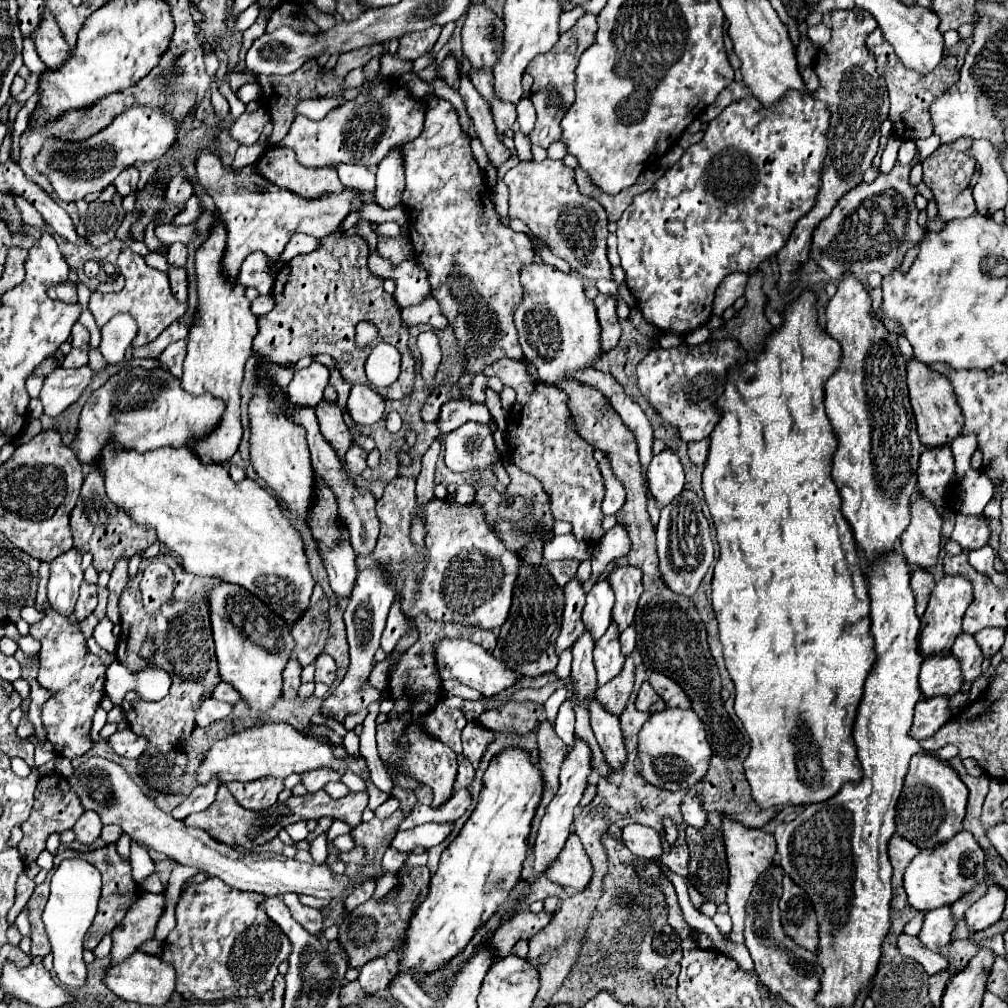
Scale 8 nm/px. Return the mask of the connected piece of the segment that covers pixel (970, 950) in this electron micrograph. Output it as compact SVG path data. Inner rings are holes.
M951 939L951 943L941 949L941 955L947 957L955 971L961 971L975 953L977 945L971 945L967 939Z

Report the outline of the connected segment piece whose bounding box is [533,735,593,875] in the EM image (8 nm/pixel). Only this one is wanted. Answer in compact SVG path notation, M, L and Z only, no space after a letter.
M577 735L573 737L573 747L567 751L563 763L561 763L561 787L557 791L557 795L553 797L553 801L547 805L547 811L541 819L541 825L539 825L539 835L537 835L537 841L535 841L535 873L543 873L559 855L559 851L563 849L563 843L567 841L569 837L569 827L573 823L573 817L575 817L575 807L579 805L587 785L589 785L589 775L593 773L593 757L591 757L591 747L579 739Z

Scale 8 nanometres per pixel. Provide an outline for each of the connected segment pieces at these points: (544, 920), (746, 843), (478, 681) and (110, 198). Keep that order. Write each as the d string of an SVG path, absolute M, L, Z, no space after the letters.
M517 911L511 919L503 921L493 933L491 939L495 939L495 951L499 951L499 957L503 959L505 955L511 953L511 947L519 939L531 939L537 931L541 931L551 919L551 913L541 911L541 913L531 913L531 911Z
M721 817L721 831L723 831L723 843L727 853L727 865L729 865L729 889L727 889L727 905L729 915L733 919L733 931L729 933L729 939L733 943L743 943L743 921L745 921L745 903L751 895L751 889L757 881L757 877L777 861L775 851L775 837L765 829L751 829L743 827L741 823Z
M443 639L437 643L435 647L437 653L437 665L441 671L441 679L455 679L467 687L477 689L481 695L495 695L503 689L507 689L509 685L513 685L517 681L517 673L507 669L503 665L503 661L499 661L497 657L489 655L481 645L475 645L471 641L463 641L463 639Z
M107 187L95 201L89 203L89 209L81 217L77 229L79 235L87 237L93 247L101 247L115 237L123 219L123 197L115 191L115 187Z

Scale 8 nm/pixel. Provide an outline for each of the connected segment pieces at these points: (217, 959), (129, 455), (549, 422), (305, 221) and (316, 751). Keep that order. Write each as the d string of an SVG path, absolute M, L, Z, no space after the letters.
M209 877L199 885L189 885L177 903L177 927L167 935L163 943L163 959L173 963L177 971L177 991L193 1001L217 1001L217 999L241 999L261 995L273 987L277 967L291 955L291 941L279 931L279 927L257 909L263 895L251 891L239 891L225 885L221 879Z
M107 443L95 469L103 471L107 497L117 507L121 507L137 525L155 529L159 541L165 543L171 553L181 557L181 565L187 573L211 575L227 583L237 583L265 601L271 611L275 611L287 623L299 619L307 609L315 581L309 573L301 535L285 517L277 499L261 489L253 479L245 477L237 483L229 477L225 465L203 463L195 451L185 445L175 449L165 447L139 453L135 449L117 449L113 443Z
M499 359L485 369L485 375L497 375L505 385L511 385L517 393L517 401L521 401L521 409L515 411L515 417L522 417L519 429L509 433L513 463L541 481L543 489L551 497L553 517L569 521L577 539L601 539L601 503L605 497L603 477L599 475L599 463L593 457L595 447L575 431L575 417L567 407L567 393L559 391L555 385L545 385L543 381L533 379L523 359Z
M209 147L197 151L195 169L199 185L215 201L221 219L227 225L229 235L223 269L231 277L237 277L243 259L251 251L263 251L269 261L275 261L295 233L305 233L321 239L337 231L345 217L351 213L351 201L355 197L363 197L355 189L343 189L339 195L323 195L323 199L299 199L299 195L291 195L291 191L275 187L275 183L267 183L267 179L263 179L263 175L255 171L255 165L247 165L239 171L233 171L233 167L225 167Z
M267 723L261 727L251 727L245 731L239 731L235 735L229 735L221 741L217 741L207 757L203 759L201 767L197 769L199 773L199 783L207 783L211 777L219 777L221 783L227 781L255 781L255 779L263 779L263 777L277 777L277 779L285 779L291 773L305 773L305 771L313 771L313 769L321 769L321 767L329 767L341 775L345 773L355 773L361 775L363 771L369 773L367 761L363 755L345 755L345 757L337 757L335 749L339 745L335 743L327 743L321 741L313 735L305 735L301 731L297 731L295 727L291 727L289 723Z

